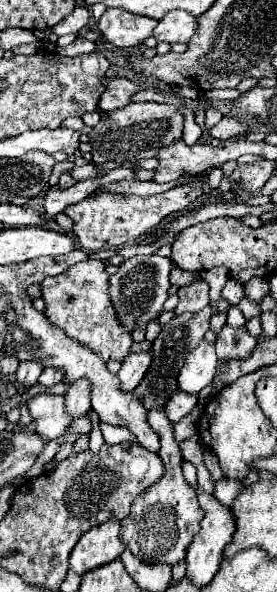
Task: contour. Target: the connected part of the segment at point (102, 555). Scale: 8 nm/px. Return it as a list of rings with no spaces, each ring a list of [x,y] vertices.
[[[111,518],[99,526],[89,528],[79,538],[69,556],[71,570],[75,570],[81,576],[87,570],[117,560],[125,552],[125,544],[119,540],[119,526],[121,522]]]

